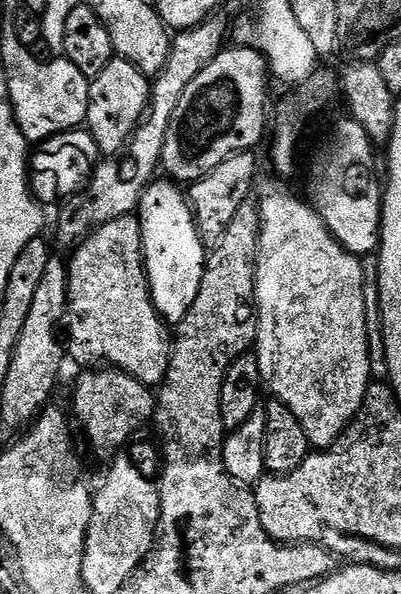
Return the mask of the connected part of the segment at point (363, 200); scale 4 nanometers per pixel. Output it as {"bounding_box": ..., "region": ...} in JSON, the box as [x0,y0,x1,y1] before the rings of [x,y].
{"bounding_box":[309,117,383,257],"region":[[[344,117],[337,123],[333,131],[333,143],[329,143],[317,155],[309,175],[309,196],[311,204],[318,217],[327,225],[334,239],[340,243],[344,251],[362,257],[376,252],[379,247],[381,233],[381,201],[383,198],[383,183],[377,180],[377,163],[373,160],[375,145],[367,137],[363,125],[359,125],[352,117]]]}

